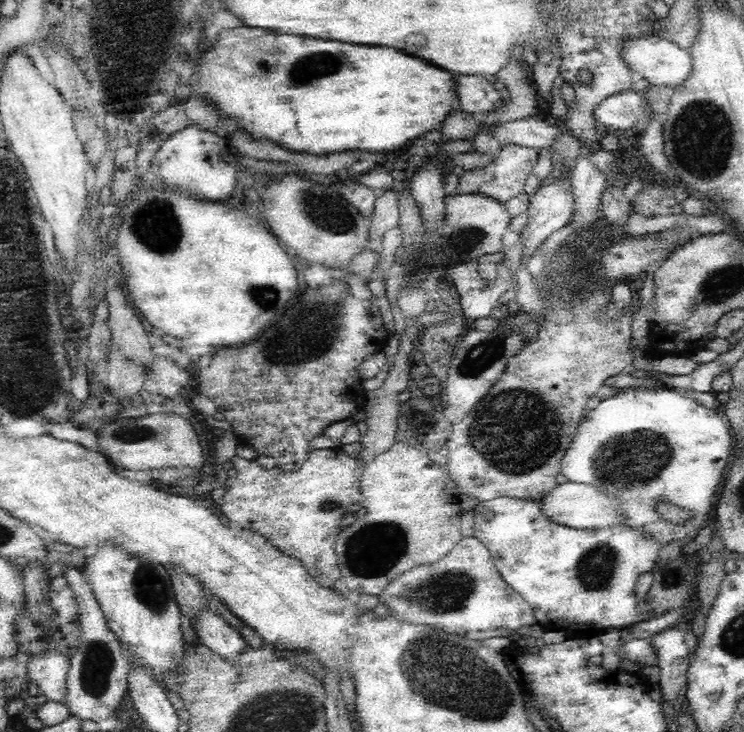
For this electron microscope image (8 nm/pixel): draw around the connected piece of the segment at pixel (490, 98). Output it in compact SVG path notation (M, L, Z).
M458 74L452 84L458 108L463 111L484 114L501 102L498 91L480 75Z

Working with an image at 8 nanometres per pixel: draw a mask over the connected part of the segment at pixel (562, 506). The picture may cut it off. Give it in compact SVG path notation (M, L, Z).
M568 480L560 482L552 490L546 491L542 498L537 500L537 505L539 512L546 520L555 522L555 524L560 526L566 526L566 528L586 530L621 524L619 518L615 516L617 513L617 510L615 510L617 502L615 500L602 496L601 492L591 488L591 486L574 484Z

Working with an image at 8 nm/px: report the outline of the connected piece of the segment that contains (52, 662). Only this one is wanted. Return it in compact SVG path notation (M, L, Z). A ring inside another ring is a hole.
M55 652L42 658L29 658L26 661L27 682L32 682L47 700L63 703L64 677L69 662L65 656Z

